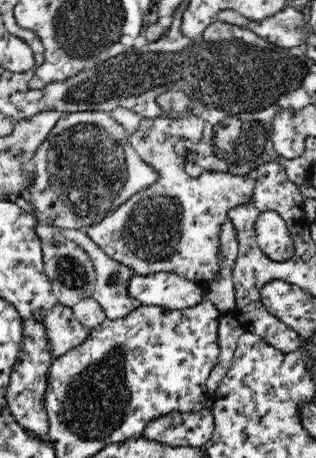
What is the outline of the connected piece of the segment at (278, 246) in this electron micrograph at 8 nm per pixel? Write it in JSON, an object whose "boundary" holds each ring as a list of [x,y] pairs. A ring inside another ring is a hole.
{"boundary":[[[260,212],[254,223],[256,243],[260,251],[274,262],[290,260],[295,246],[285,220],[279,212]]]}

